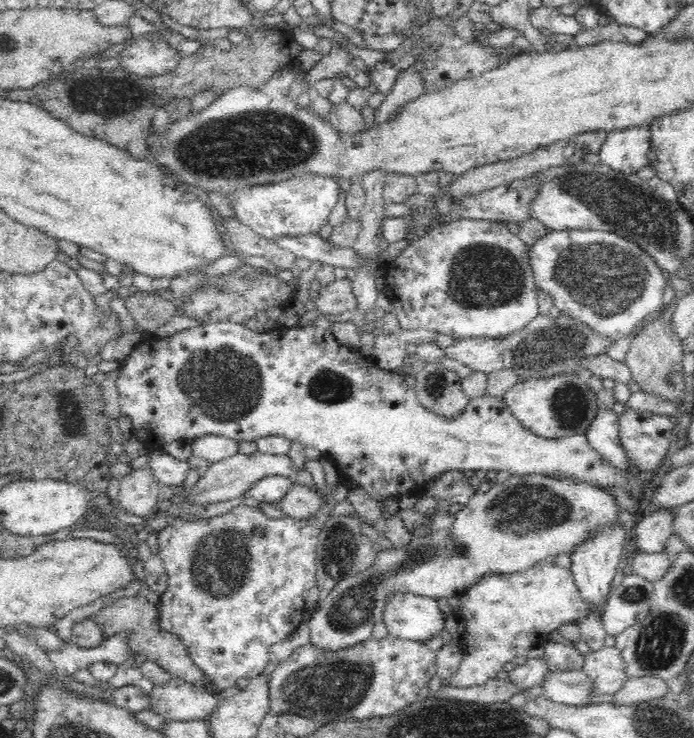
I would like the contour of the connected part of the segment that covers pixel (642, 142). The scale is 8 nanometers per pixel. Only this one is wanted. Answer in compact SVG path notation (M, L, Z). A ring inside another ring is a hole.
M634 127L608 133L602 144L600 162L620 173L634 174L649 164L652 131Z

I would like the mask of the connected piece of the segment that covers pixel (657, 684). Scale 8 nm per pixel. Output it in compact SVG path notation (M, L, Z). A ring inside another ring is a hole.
M658 676L632 677L622 690L612 694L612 701L618 704L634 704L638 701L670 696L667 680Z

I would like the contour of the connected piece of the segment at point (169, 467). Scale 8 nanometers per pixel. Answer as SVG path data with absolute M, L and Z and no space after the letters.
M149 452L147 467L160 485L180 486L188 478L190 466L187 461L177 460L166 452Z

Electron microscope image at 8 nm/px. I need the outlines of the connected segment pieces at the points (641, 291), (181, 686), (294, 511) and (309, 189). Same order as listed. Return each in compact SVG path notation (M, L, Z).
M553 230L530 246L530 263L538 288L548 292L554 306L596 331L625 343L644 318L663 306L667 280L637 244L601 230Z
M172 675L164 684L154 684L149 696L149 708L170 720L208 721L219 703L219 696L202 692L183 678Z
M295 484L292 491L278 504L284 514L299 520L316 517L325 506L320 489L300 484Z
M306 175L266 186L244 188L242 192L234 192L228 198L236 218L260 236L276 241L286 236L298 238L302 235L320 234L320 230L330 222L330 214L338 202L338 196L340 187L336 180Z

